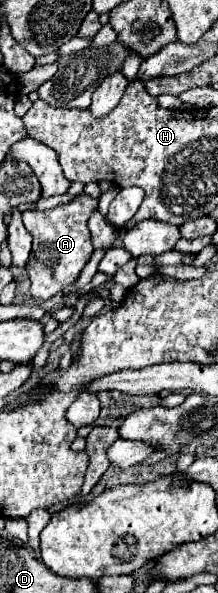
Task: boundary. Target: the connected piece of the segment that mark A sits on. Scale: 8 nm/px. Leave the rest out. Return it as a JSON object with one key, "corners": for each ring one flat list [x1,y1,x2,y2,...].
{"corners":[[77,195,71,203,59,205,49,211,25,211,23,225,33,235,33,251,27,263,27,273,31,279,31,295,35,301,47,301,63,287,71,285,85,263,91,259,93,245,87,229,89,217,97,211,99,201,91,195]]}

